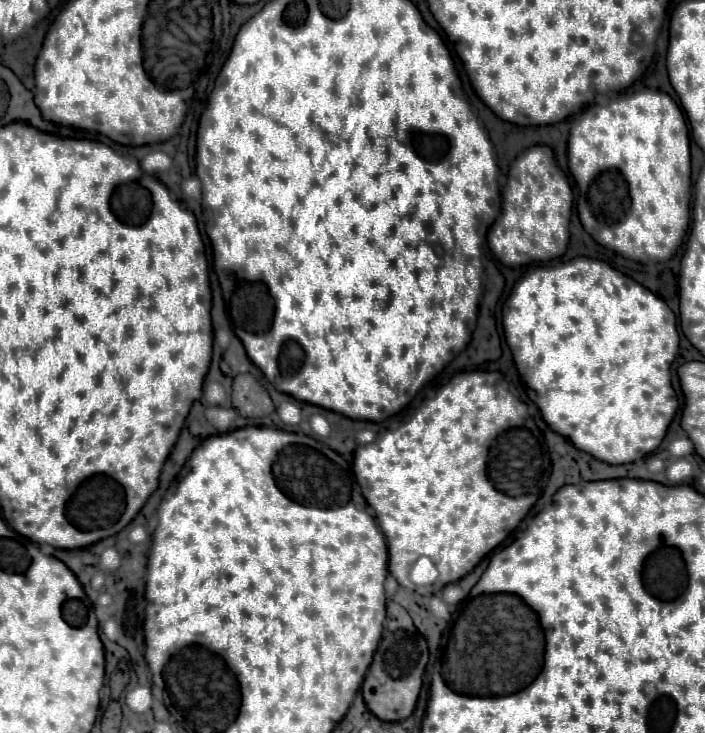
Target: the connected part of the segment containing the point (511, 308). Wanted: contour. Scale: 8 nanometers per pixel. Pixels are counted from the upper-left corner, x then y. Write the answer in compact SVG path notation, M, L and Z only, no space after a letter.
M578 257L570 263L562 263L562 265L554 265L554 267L536 267L532 273L521 278L514 287L512 295L506 301L502 321L504 321L506 343L512 351L512 359L520 373L520 379L528 387L528 397L538 405L542 419L548 423L548 427L554 433L568 437L576 449L586 451L592 457L596 457L604 463L610 463L610 465L632 463L632 461L638 461L658 449L658 445L662 443L666 429L678 409L678 399L674 397L674 391L670 385L670 363L674 361L674 357L678 353L678 345L680 345L680 337L678 337L678 329L676 329L676 315L670 313L668 305L662 299L658 299L654 293L650 293L636 281L628 279L626 275L618 273L616 269L608 267L606 263L588 257Z

